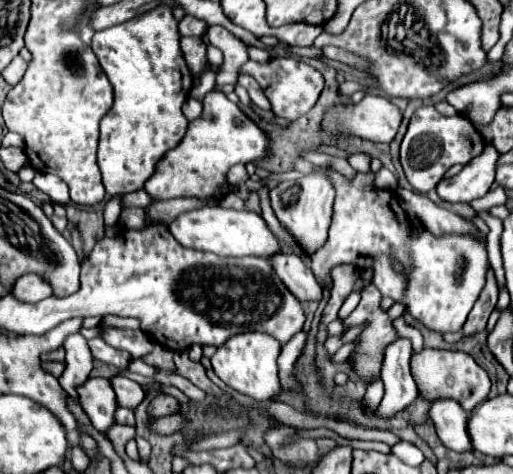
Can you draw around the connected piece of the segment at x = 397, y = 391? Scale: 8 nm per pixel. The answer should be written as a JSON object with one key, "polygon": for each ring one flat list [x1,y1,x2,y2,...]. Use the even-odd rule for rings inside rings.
{"polygon":[[399,338,385,350,385,360,381,368,381,380,385,386,383,400,375,410,379,418,393,418,397,412,405,410,415,398,415,380,409,372,411,358,411,342,407,338]]}

